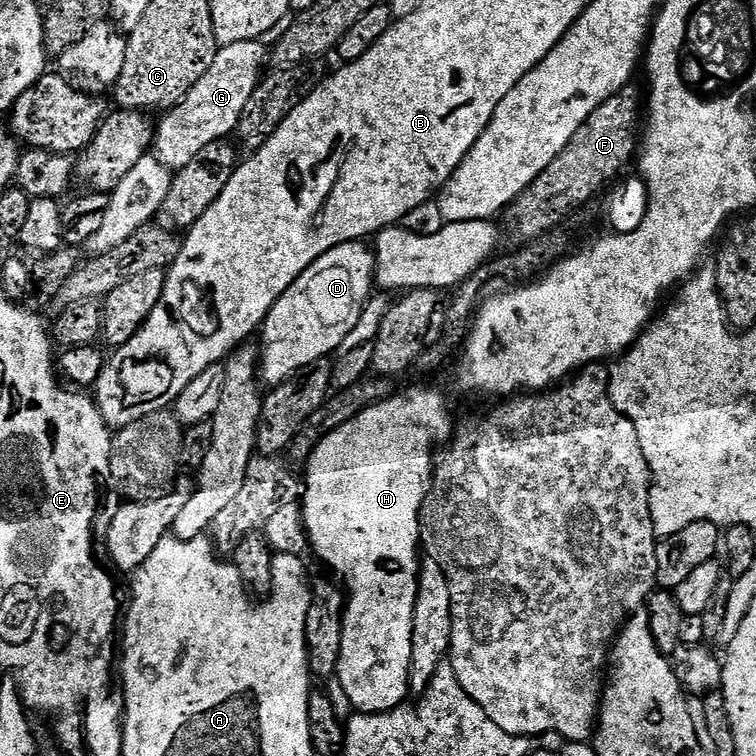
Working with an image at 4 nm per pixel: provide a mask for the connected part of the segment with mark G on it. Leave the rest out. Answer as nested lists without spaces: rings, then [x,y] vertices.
[[[247,40],[221,45],[217,49],[209,70],[155,127],[152,154],[161,165],[175,172],[206,146],[235,133],[246,103],[262,79],[260,70],[268,60],[268,48],[263,44],[260,40]]]

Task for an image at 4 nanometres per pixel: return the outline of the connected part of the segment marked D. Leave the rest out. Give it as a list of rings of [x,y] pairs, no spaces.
[[[352,241],[331,248],[326,254],[320,255],[284,291],[282,298],[278,298],[278,302],[274,302],[274,306],[268,312],[268,317],[264,319],[262,325],[264,349],[261,347],[258,352],[258,376],[263,383],[265,380],[268,386],[281,384],[303,367],[331,357],[339,349],[346,334],[358,324],[360,312],[374,292],[375,253],[369,248],[369,245],[368,248],[366,245],[367,243],[363,241]]]

